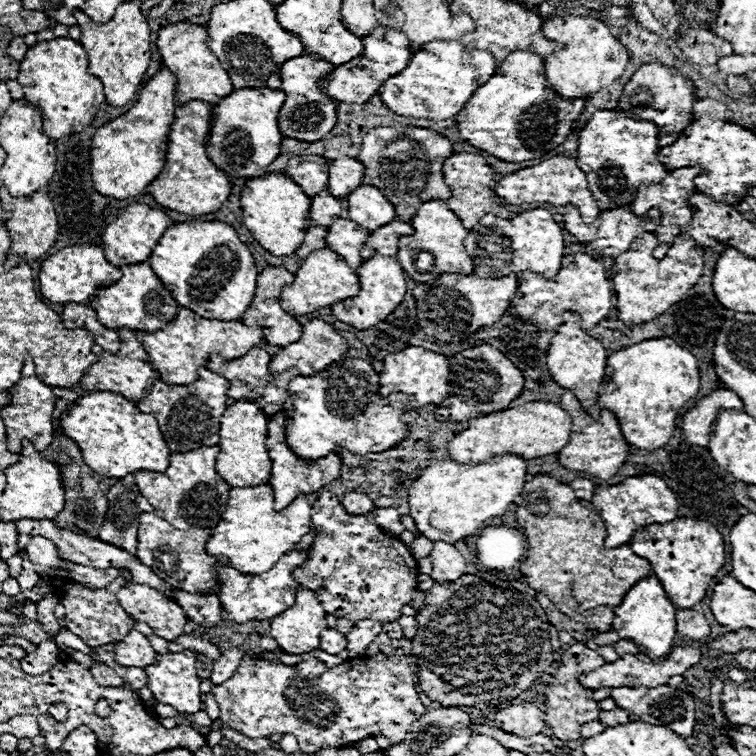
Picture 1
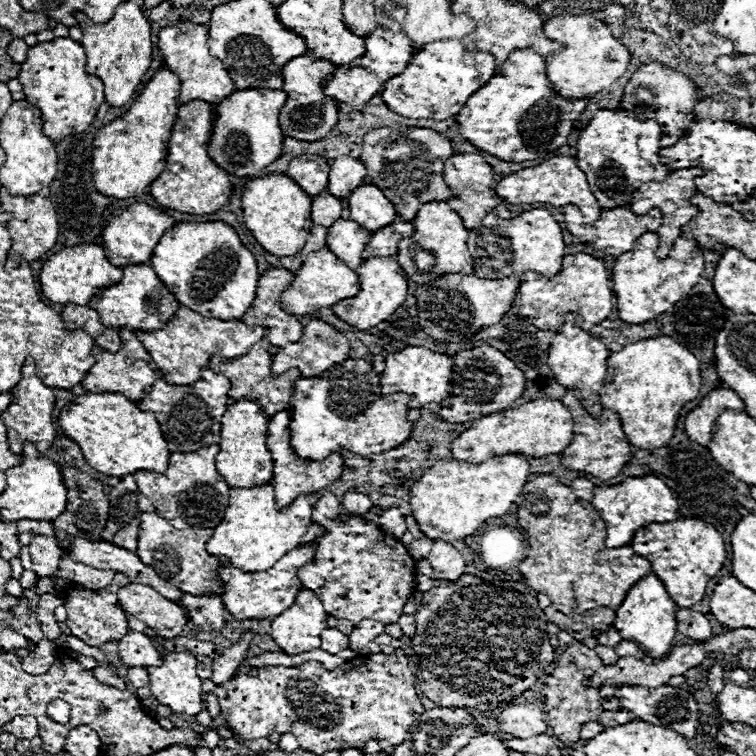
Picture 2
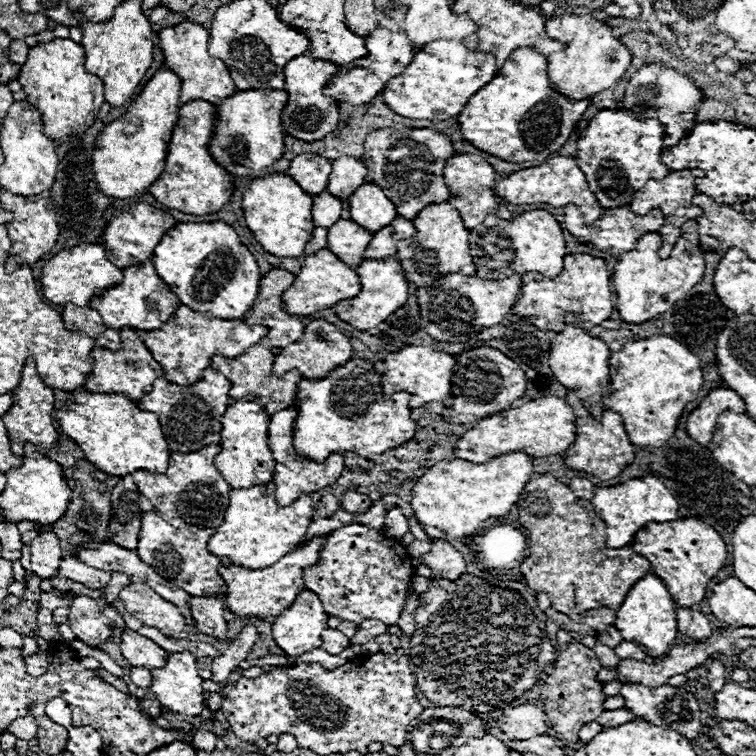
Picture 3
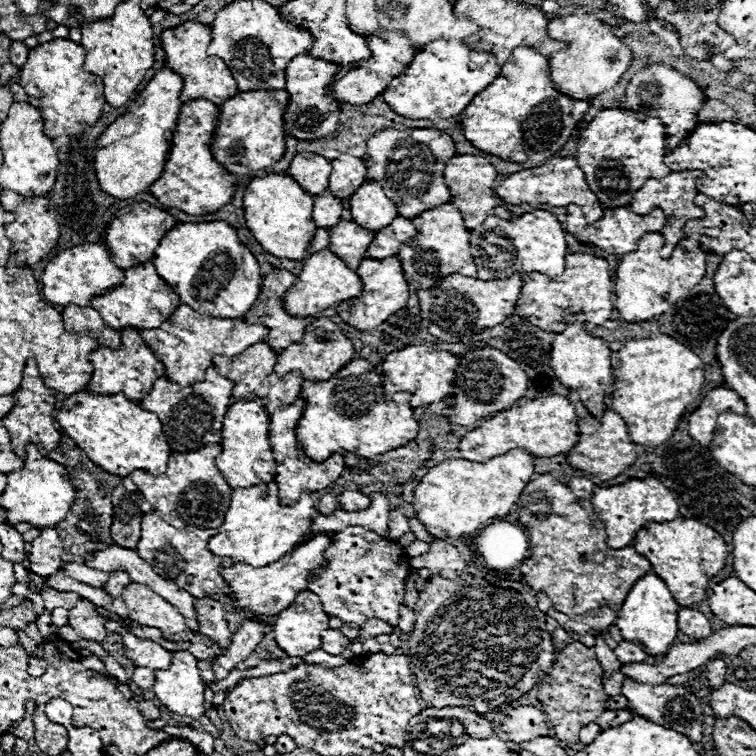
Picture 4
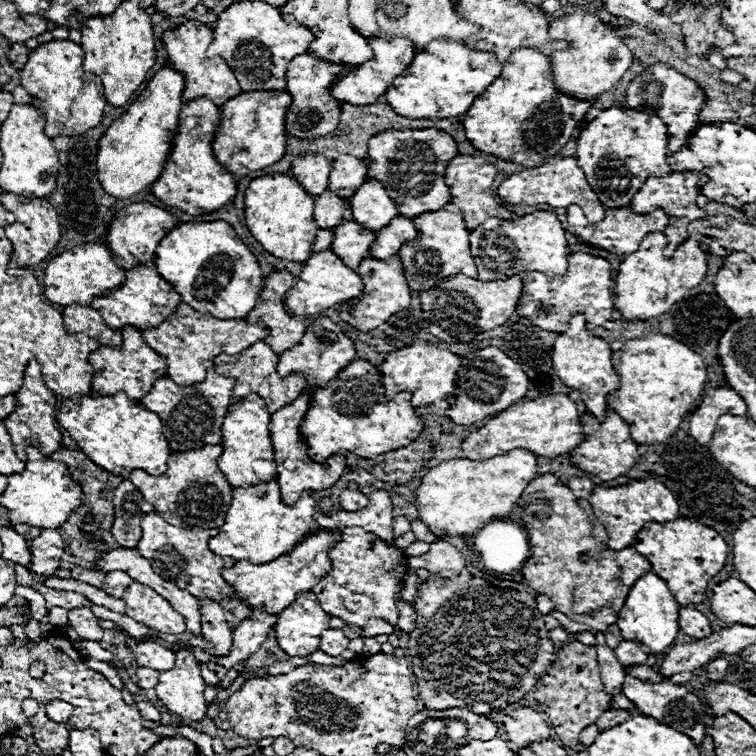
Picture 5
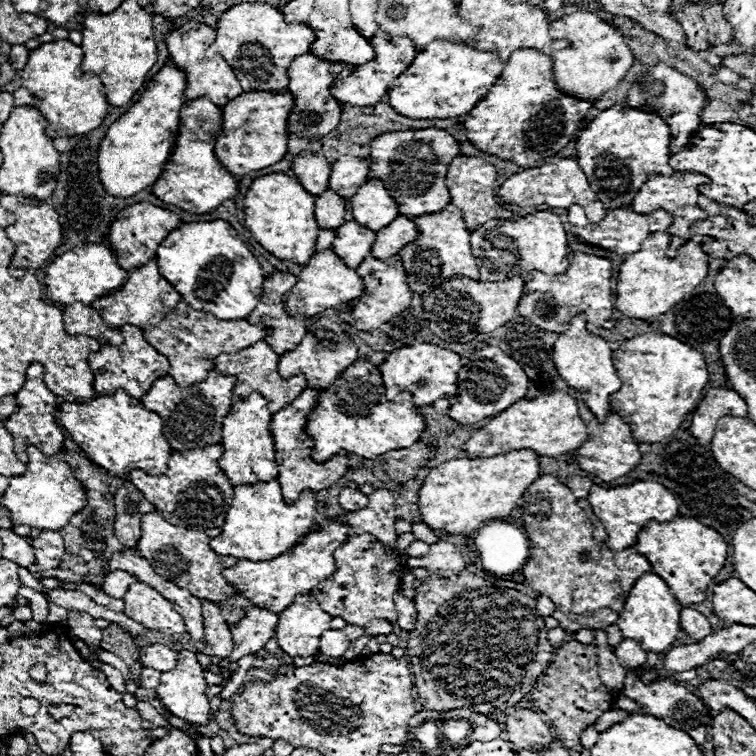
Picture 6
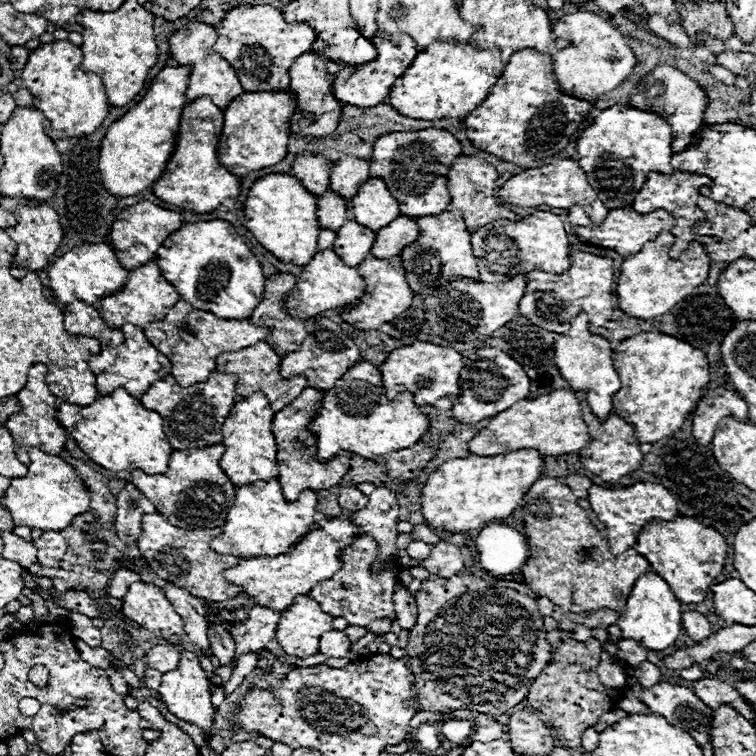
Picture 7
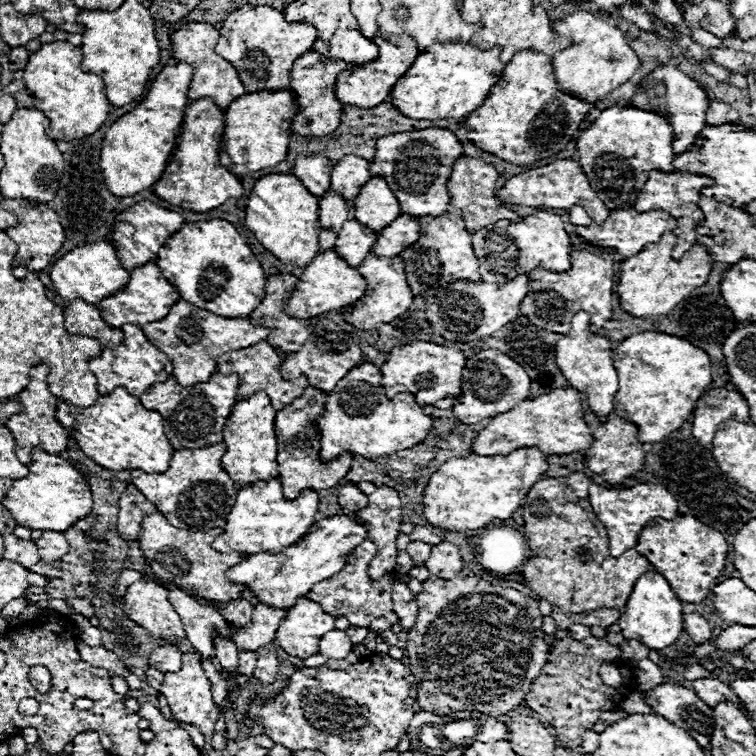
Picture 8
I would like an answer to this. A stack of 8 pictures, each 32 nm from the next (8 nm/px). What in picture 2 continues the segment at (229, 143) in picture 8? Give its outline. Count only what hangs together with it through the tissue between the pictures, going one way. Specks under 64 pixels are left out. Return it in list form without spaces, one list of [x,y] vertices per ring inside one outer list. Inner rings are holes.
[[[236,90],[214,106],[214,126],[208,142],[208,156],[228,174],[248,176],[248,168],[262,170],[282,154],[282,130],[278,124],[286,94],[270,90]]]

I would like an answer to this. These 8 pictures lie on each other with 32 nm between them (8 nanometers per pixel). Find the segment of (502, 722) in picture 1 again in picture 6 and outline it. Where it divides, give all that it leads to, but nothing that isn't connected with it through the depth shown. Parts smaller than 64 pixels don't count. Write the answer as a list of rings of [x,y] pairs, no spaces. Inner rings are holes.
[[[530,708],[510,712],[504,726],[508,740],[514,742],[518,750],[534,750],[534,746],[544,746],[554,740],[546,722]]]

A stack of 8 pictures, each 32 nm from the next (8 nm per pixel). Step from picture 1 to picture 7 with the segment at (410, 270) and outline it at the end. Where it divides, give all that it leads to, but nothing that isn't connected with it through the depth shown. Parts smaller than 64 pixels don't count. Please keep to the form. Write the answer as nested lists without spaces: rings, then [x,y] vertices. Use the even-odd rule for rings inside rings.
[[[448,206],[450,210],[444,210],[442,214],[436,216],[420,216],[416,218],[420,236],[416,242],[408,244],[400,256],[404,262],[404,270],[406,270],[406,280],[408,286],[412,288],[414,294],[420,296],[430,296],[436,288],[440,288],[440,284],[448,282],[450,278],[472,278],[472,280],[480,280],[478,274],[478,260],[472,254],[472,246],[470,246],[470,232],[464,226],[462,220],[462,212],[454,206]]]

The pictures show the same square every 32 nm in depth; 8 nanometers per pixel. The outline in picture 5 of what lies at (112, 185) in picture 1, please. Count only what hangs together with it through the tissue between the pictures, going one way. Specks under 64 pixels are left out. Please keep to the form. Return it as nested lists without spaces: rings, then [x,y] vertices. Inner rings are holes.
[[[164,66],[154,74],[148,86],[142,90],[136,102],[132,102],[118,120],[110,124],[106,134],[98,140],[96,168],[102,190],[114,198],[130,198],[142,188],[156,182],[160,176],[178,126],[178,112],[182,108],[184,76],[170,66]]]

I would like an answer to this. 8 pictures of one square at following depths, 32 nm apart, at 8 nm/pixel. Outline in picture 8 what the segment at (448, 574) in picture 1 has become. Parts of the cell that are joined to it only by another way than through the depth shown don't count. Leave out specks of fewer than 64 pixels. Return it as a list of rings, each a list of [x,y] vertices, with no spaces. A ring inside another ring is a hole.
[[[440,542],[440,544],[432,546],[430,558],[424,562],[424,566],[428,568],[430,574],[448,580],[448,578],[456,576],[464,568],[464,562],[462,562],[460,550],[454,544]]]

